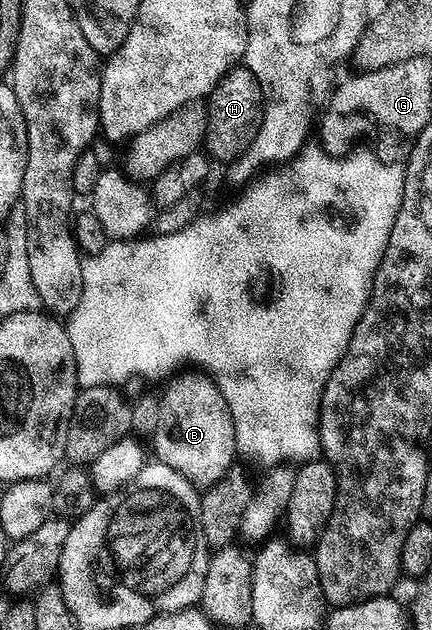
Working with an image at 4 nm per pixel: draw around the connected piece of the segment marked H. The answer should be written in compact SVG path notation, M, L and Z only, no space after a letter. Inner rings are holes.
M244 67L230 69L207 98L204 152L214 162L234 161L248 149L249 144L255 139L262 112L263 98L255 75L251 75L251 71Z

